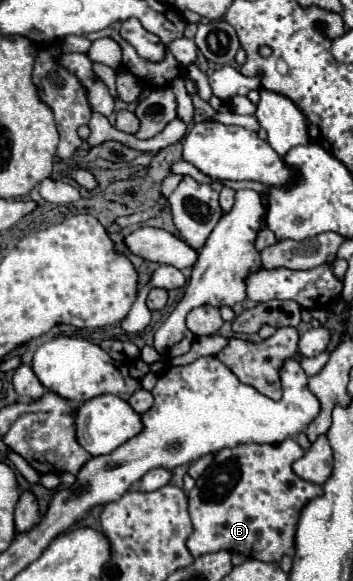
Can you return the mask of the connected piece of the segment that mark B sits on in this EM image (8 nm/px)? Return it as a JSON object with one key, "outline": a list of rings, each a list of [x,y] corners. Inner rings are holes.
{"outline":[[[287,438],[279,444],[239,444],[235,448],[223,448],[215,454],[215,464],[211,464],[199,478],[197,478],[197,484],[195,488],[189,492],[189,514],[191,514],[191,520],[193,520],[193,534],[189,536],[187,540],[187,548],[191,550],[193,556],[201,556],[201,554],[211,554],[211,552],[219,552],[219,550],[227,550],[227,552],[237,552],[237,554],[243,554],[247,558],[255,558],[255,560],[261,560],[261,562],[279,562],[285,554],[287,556],[293,556],[295,552],[295,528],[297,528],[297,520],[299,520],[299,512],[301,508],[313,500],[315,496],[321,496],[321,486],[317,484],[311,484],[311,482],[305,482],[301,480],[297,474],[293,474],[291,470],[291,464],[303,456],[303,448],[293,440],[293,438]]]}

